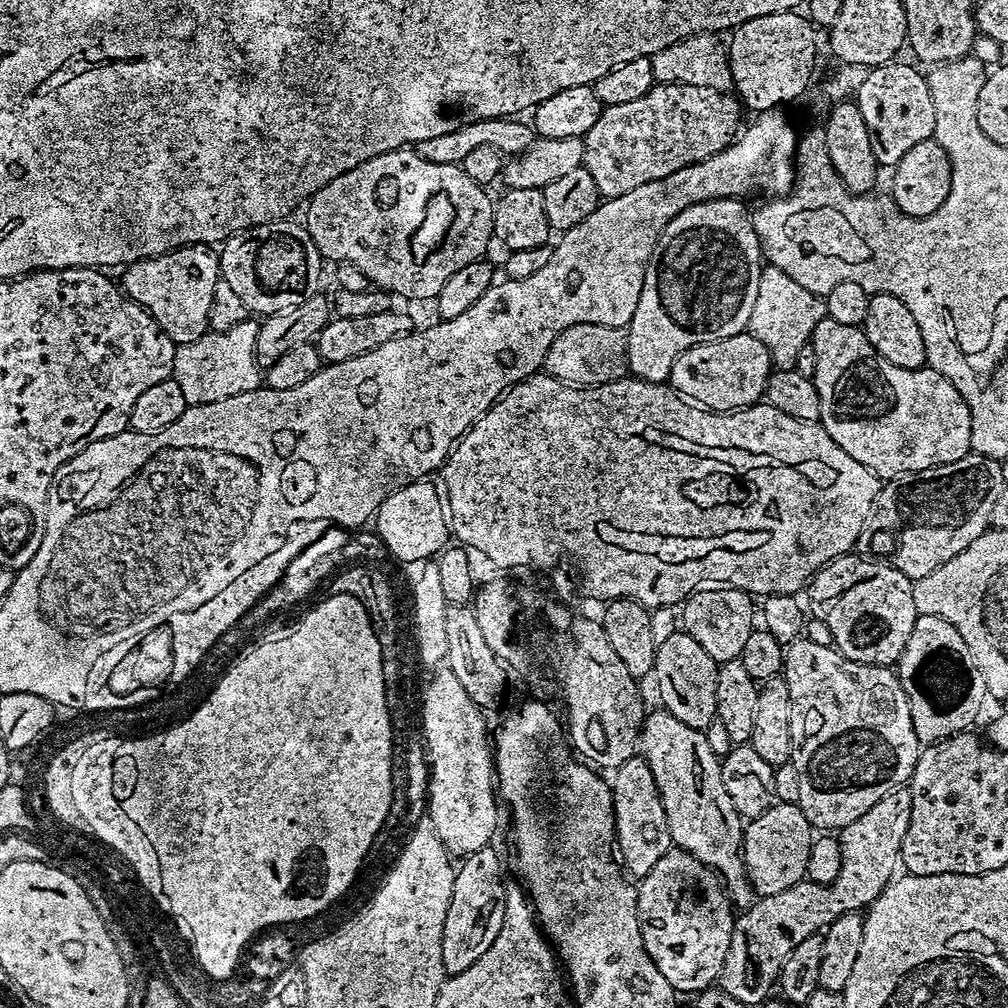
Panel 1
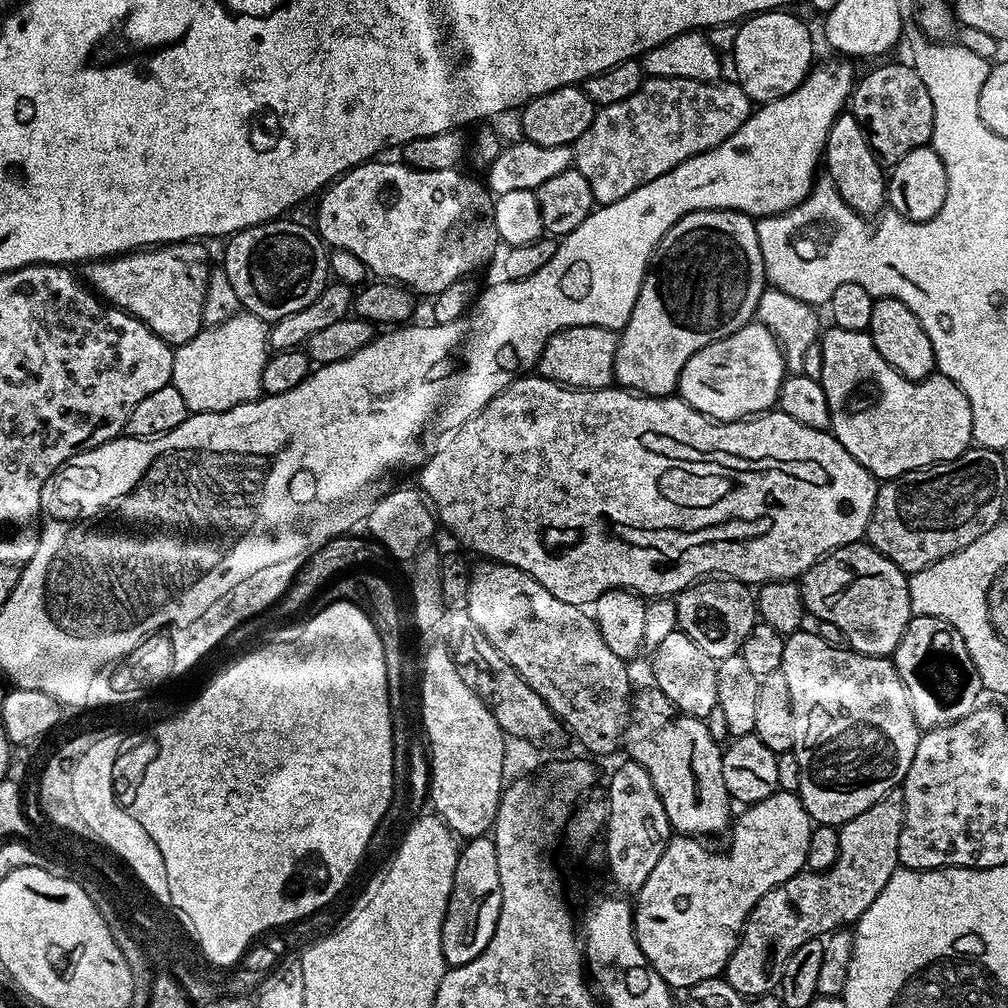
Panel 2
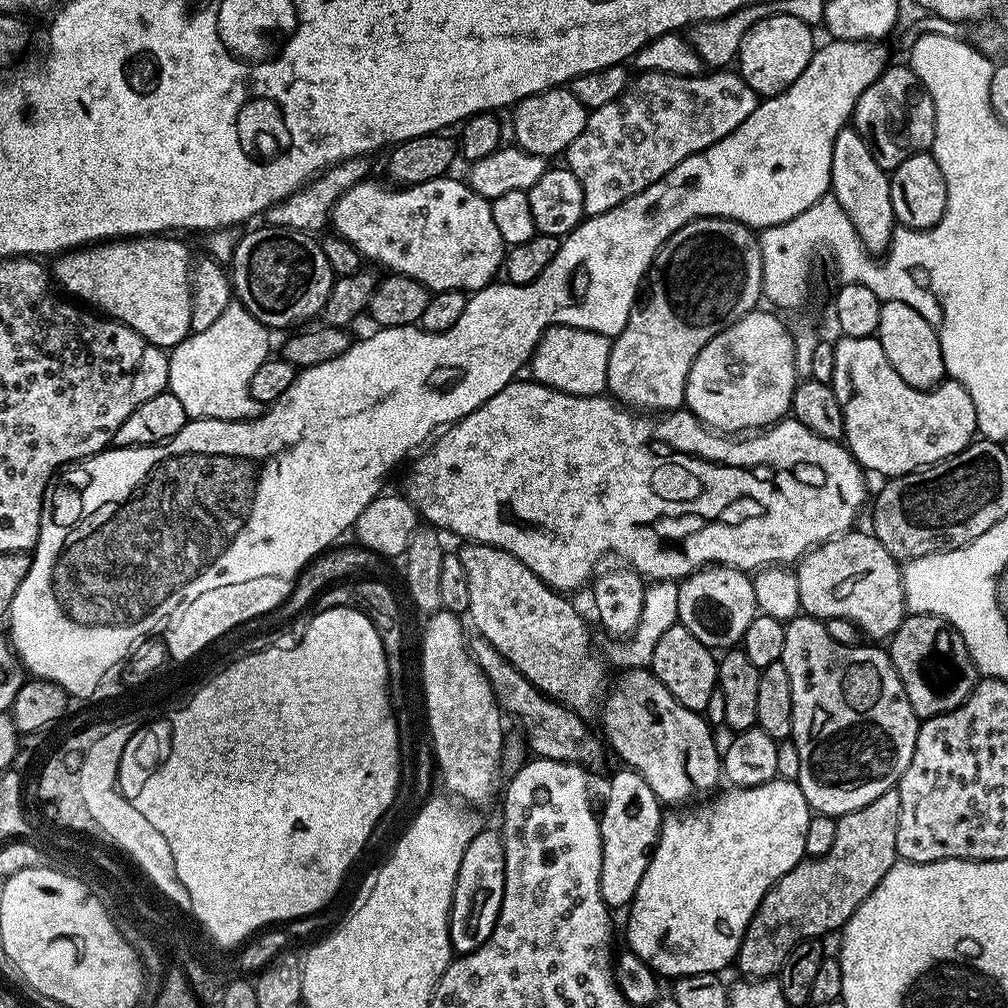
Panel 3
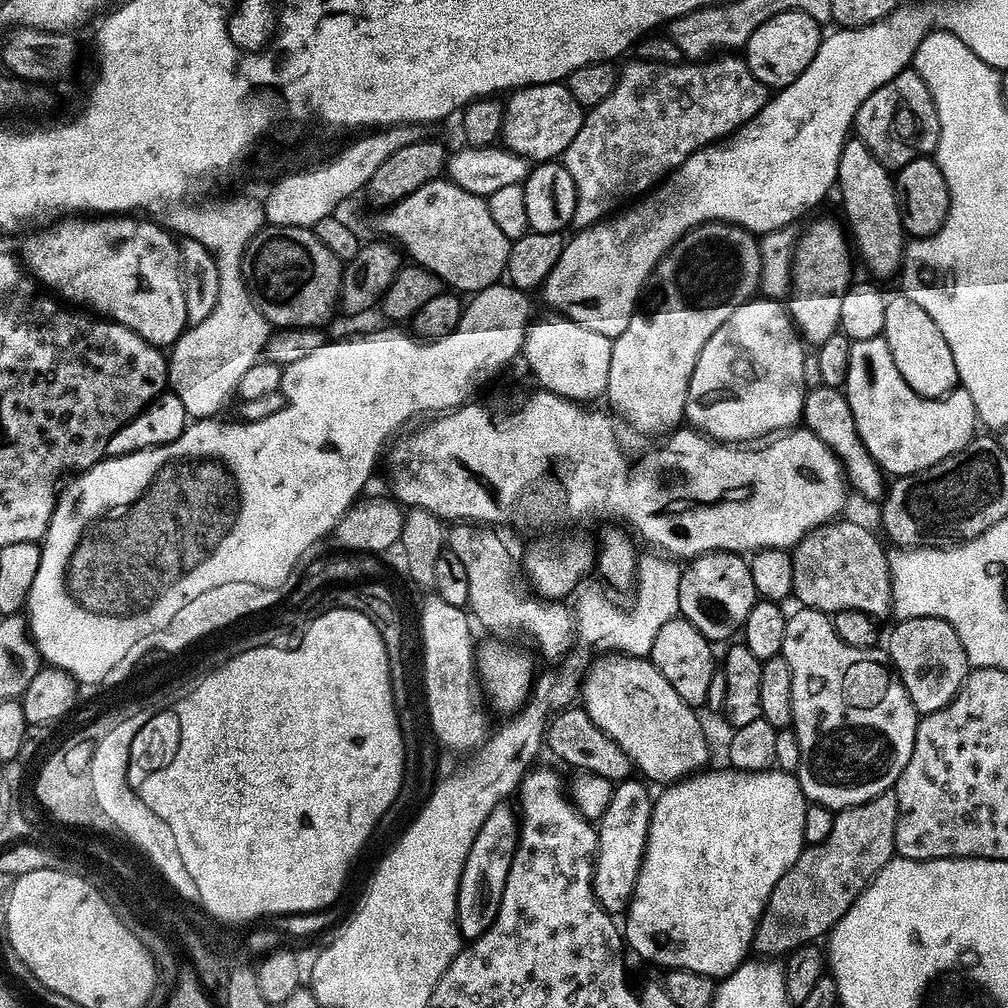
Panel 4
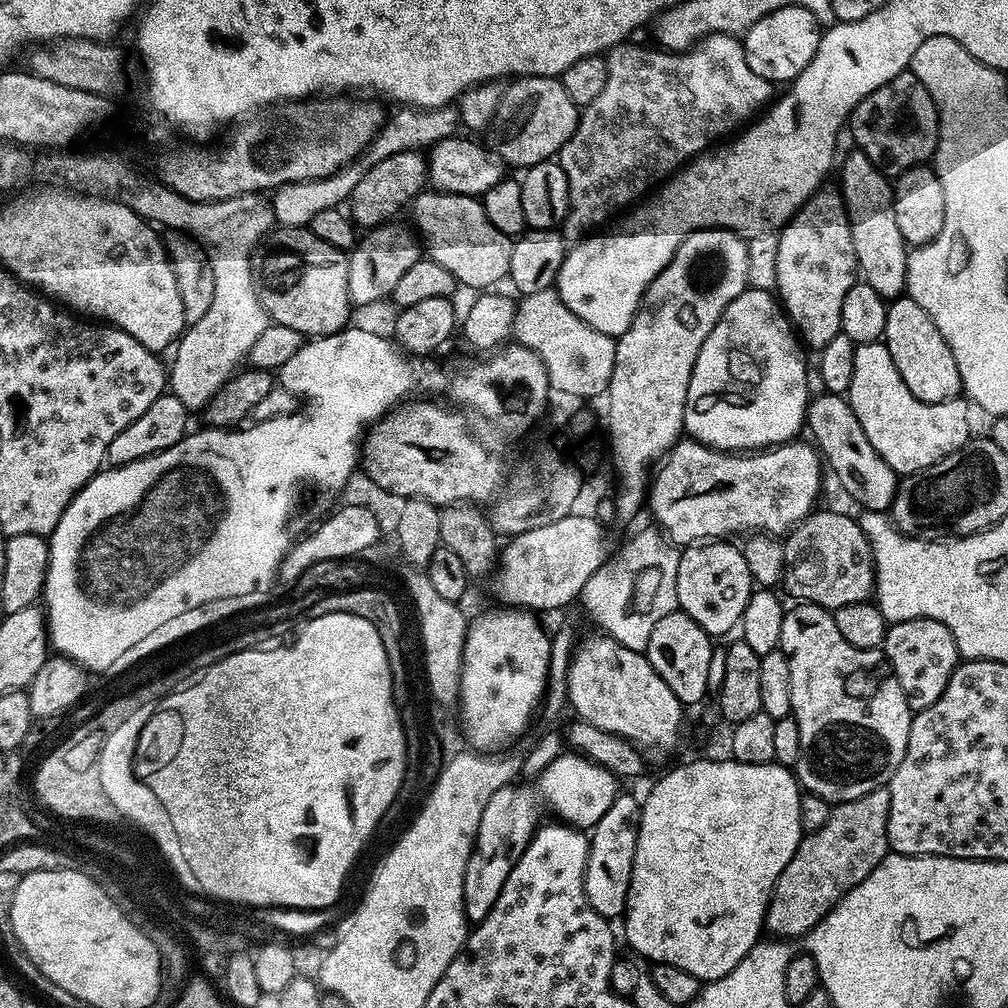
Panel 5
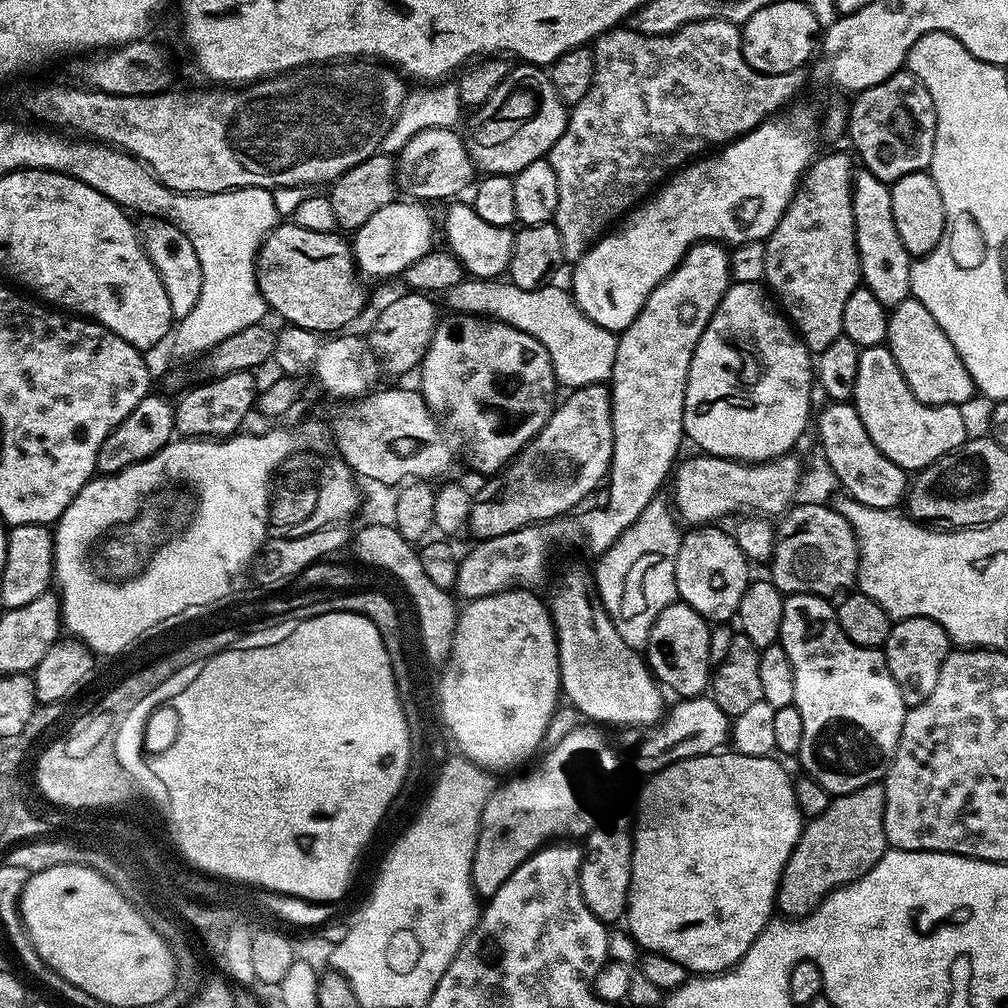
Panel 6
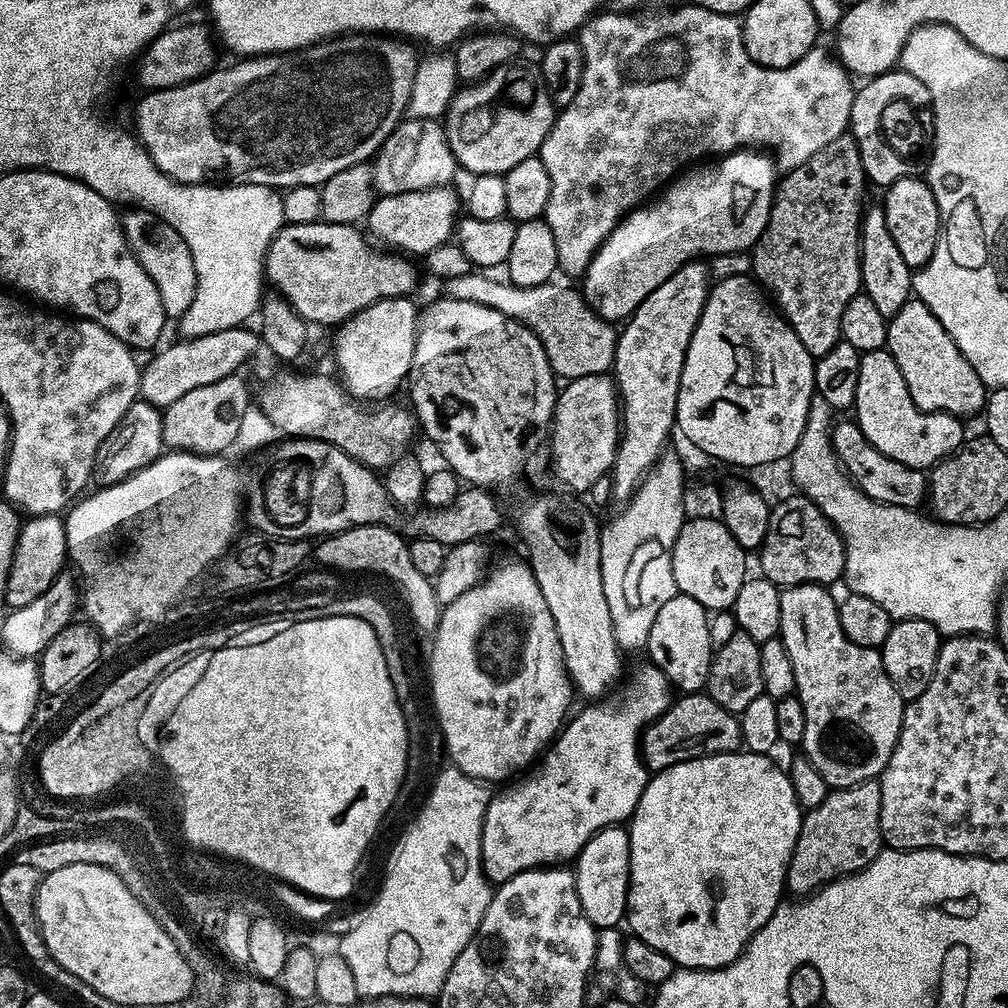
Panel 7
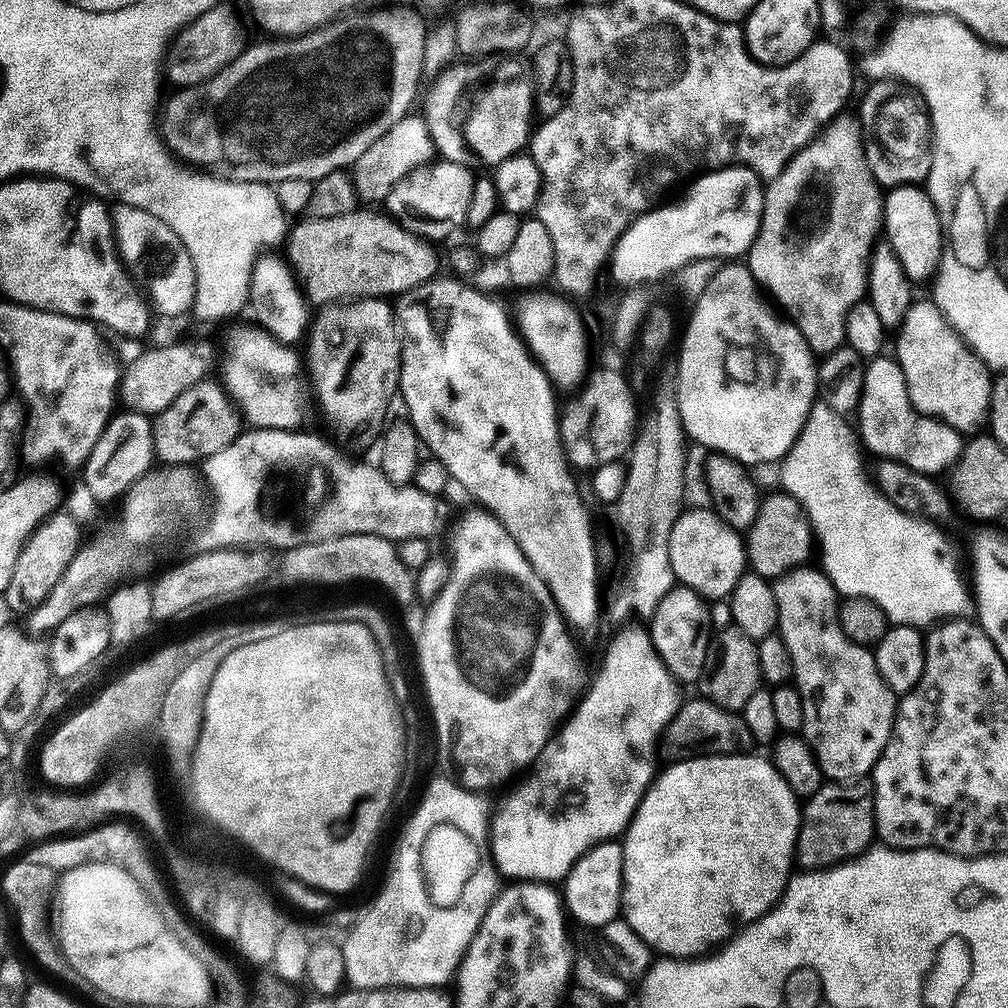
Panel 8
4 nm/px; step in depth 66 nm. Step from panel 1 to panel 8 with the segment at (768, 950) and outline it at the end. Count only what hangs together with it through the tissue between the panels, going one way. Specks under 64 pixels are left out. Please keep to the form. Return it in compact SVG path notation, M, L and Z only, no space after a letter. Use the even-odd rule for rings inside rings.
M864 778L855 782L826 782L818 794L803 801L794 860L804 870L835 868L837 864L855 860L867 852L873 847L875 836L871 783Z

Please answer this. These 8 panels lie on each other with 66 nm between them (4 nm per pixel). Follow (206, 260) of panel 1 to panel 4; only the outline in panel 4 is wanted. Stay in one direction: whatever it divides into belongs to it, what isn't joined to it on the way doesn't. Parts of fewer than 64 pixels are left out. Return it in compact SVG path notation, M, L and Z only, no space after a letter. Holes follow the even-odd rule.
M132 214L60 218L41 227L44 228L41 232L30 233L21 242L18 256L32 279L61 301L114 320L117 324L134 330L146 342L164 350L175 344L185 328L189 327L180 249L173 233L167 227L159 228L148 220L140 219L144 218L137 218Z

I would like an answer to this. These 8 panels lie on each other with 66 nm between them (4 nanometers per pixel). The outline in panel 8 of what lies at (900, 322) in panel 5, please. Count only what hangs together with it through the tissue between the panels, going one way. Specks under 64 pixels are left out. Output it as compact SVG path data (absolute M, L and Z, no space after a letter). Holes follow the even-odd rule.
M917 299L913 302L910 310L906 310L906 318L900 324L895 336L896 352L894 351L894 359L900 365L904 375L910 402L922 415L934 416L961 434L971 433L976 430L971 430L971 428L976 428L979 424L983 425L987 421L988 407L992 397L993 377L985 364L978 359L976 353L953 330L948 319L940 313L939 308L931 299Z

